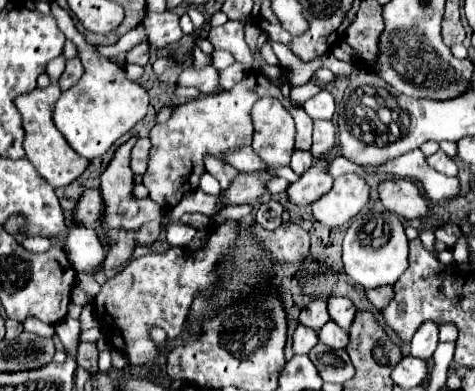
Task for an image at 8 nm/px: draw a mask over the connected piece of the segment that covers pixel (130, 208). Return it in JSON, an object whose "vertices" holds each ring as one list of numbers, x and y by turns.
{"vertices":[[130,138,126,144,122,144,116,152,114,152,114,158,112,162,108,164,108,168,104,170,104,174,100,176,102,178,102,184,100,184,100,192,102,192,102,198,104,198,104,222,106,222,106,228,126,228,126,230,136,230,140,228,144,222,150,222,150,220,160,220,162,218,162,212,164,208,158,206,156,202,152,202,150,198,144,198,144,200,138,200,132,196,132,186,134,186,134,174,130,170,130,150,134,146,136,138]]}

